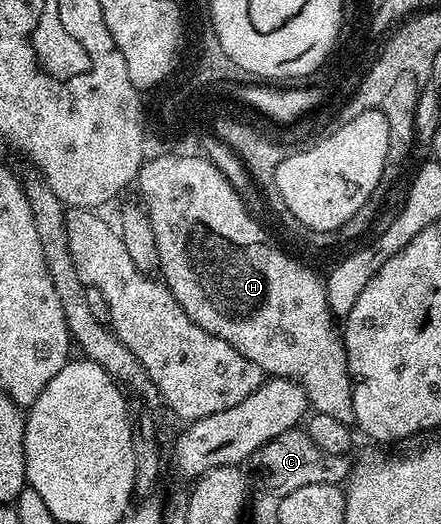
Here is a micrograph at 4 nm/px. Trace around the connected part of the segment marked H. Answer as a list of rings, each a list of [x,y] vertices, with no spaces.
[[[155,157],[152,161],[151,158],[144,160],[143,165],[139,168],[137,186],[139,185],[139,193],[143,196],[141,201],[147,210],[147,218],[151,220],[153,239],[157,239],[158,272],[161,274],[163,284],[169,287],[173,299],[177,299],[177,303],[181,303],[185,315],[189,315],[189,319],[193,319],[193,323],[197,323],[197,327],[209,331],[209,335],[213,335],[217,339],[225,339],[225,343],[229,343],[229,347],[233,347],[241,355],[245,355],[245,359],[257,363],[257,367],[261,367],[264,374],[271,377],[288,377],[290,381],[296,381],[307,392],[307,400],[314,412],[330,415],[332,419],[341,419],[341,423],[351,425],[355,416],[353,415],[351,372],[347,366],[347,348],[343,345],[337,325],[335,329],[337,318],[329,307],[324,278],[318,277],[309,266],[302,265],[297,258],[290,257],[285,250],[278,249],[271,242],[272,234],[268,230],[251,224],[250,218],[244,212],[248,202],[231,186],[230,179],[218,169],[219,165],[214,160],[207,157],[206,159],[203,157]]]

